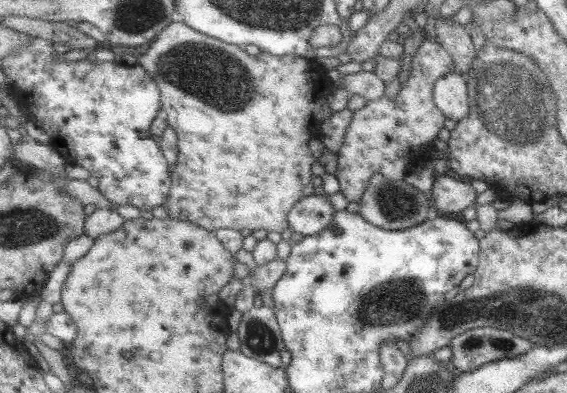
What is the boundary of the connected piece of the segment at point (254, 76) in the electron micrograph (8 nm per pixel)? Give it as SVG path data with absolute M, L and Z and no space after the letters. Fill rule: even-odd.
M177 19L162 31L157 38L141 51L139 64L147 68L154 77L162 92L162 108L167 112L167 119L178 132L179 136L179 159L172 168L173 190L166 201L164 209L168 216L178 220L186 220L202 226L211 231L221 228L234 228L236 230L262 230L270 232L284 232L292 229L289 221L289 214L292 207L299 201L314 194L314 171L313 164L319 159L312 155L310 140L319 139L322 136L320 124L332 116L333 110L328 105L328 98L336 87L328 79L327 70L316 63L314 59L299 57L296 55L276 56L268 51L261 51L258 55L252 56L244 51L243 47L235 44L228 44L226 41L208 36L198 29L192 28L184 20Z

